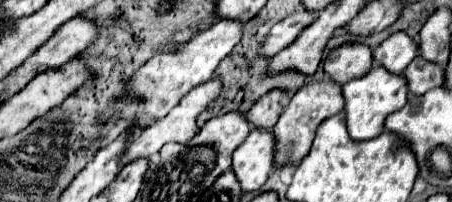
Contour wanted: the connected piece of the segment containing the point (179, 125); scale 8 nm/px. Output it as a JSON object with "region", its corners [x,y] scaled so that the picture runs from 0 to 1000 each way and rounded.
{"region":[[[467,386],[467,406],[458,406],[458,416],[445,416],[440,436],[427,436],[414,475],[405,475],[405,495],[369,574],[361,574],[361,594],[347,594],[343,614],[334,614],[334,634],[316,634],[316,653],[308,653],[308,673],[290,693],[290,713],[272,772],[272,812],[290,802],[299,782],[312,782],[312,772],[338,772],[369,703],[409,713],[414,693],[423,693],[440,644],[436,574],[458,535],[458,515],[467,515],[467,495],[476,495],[476,475],[485,475],[485,396],[476,396],[476,386]]]}

